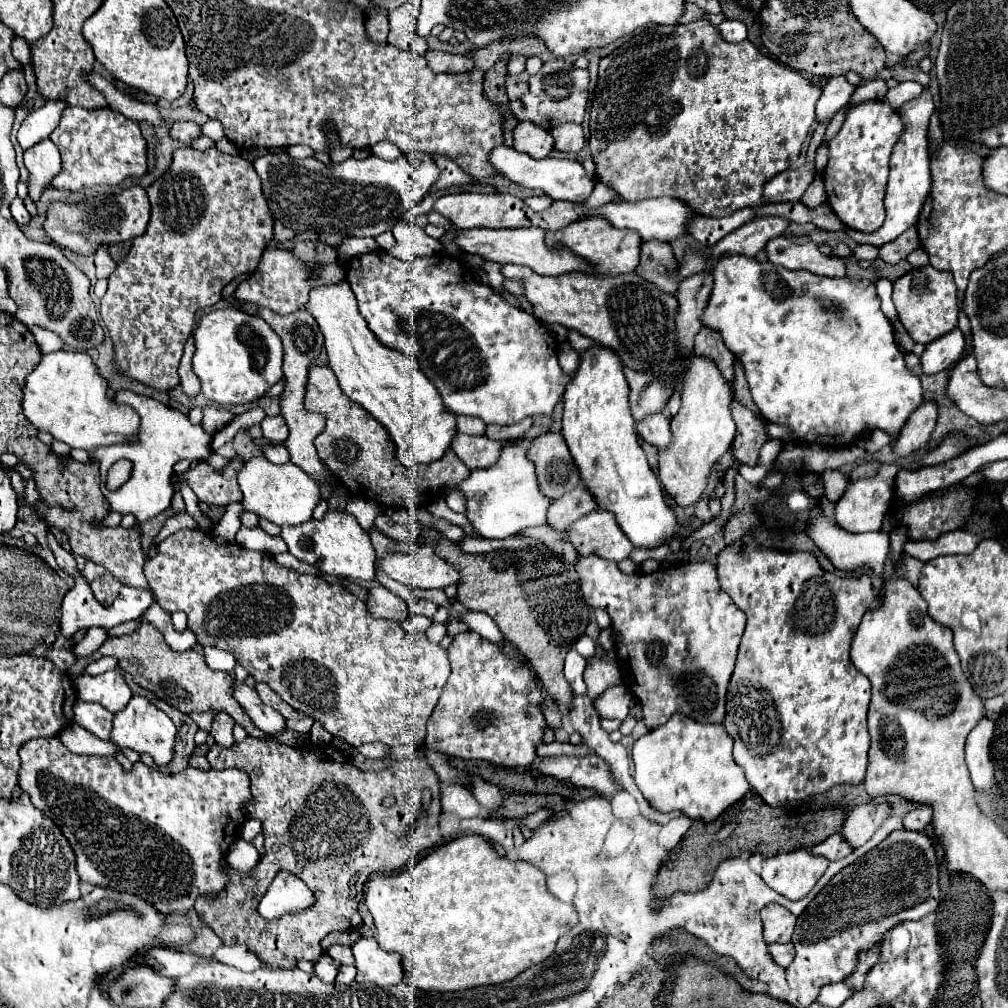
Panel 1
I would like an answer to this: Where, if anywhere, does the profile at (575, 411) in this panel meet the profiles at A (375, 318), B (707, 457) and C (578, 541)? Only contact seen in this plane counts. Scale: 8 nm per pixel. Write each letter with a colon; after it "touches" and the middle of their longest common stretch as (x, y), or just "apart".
A: touches (565, 388)
B: touches (659, 479)
C: touches (618, 524)

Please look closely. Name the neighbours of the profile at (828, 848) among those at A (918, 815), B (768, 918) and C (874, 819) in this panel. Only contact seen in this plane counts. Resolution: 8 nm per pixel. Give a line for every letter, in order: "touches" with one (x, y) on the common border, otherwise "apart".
A: apart
B: apart
C: touches (845, 841)

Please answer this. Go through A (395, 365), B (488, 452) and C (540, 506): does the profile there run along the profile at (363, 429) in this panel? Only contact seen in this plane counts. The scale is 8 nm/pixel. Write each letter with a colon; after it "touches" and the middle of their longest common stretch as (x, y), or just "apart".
A: touches (381, 425)
B: touches (460, 460)
C: touches (460, 480)

